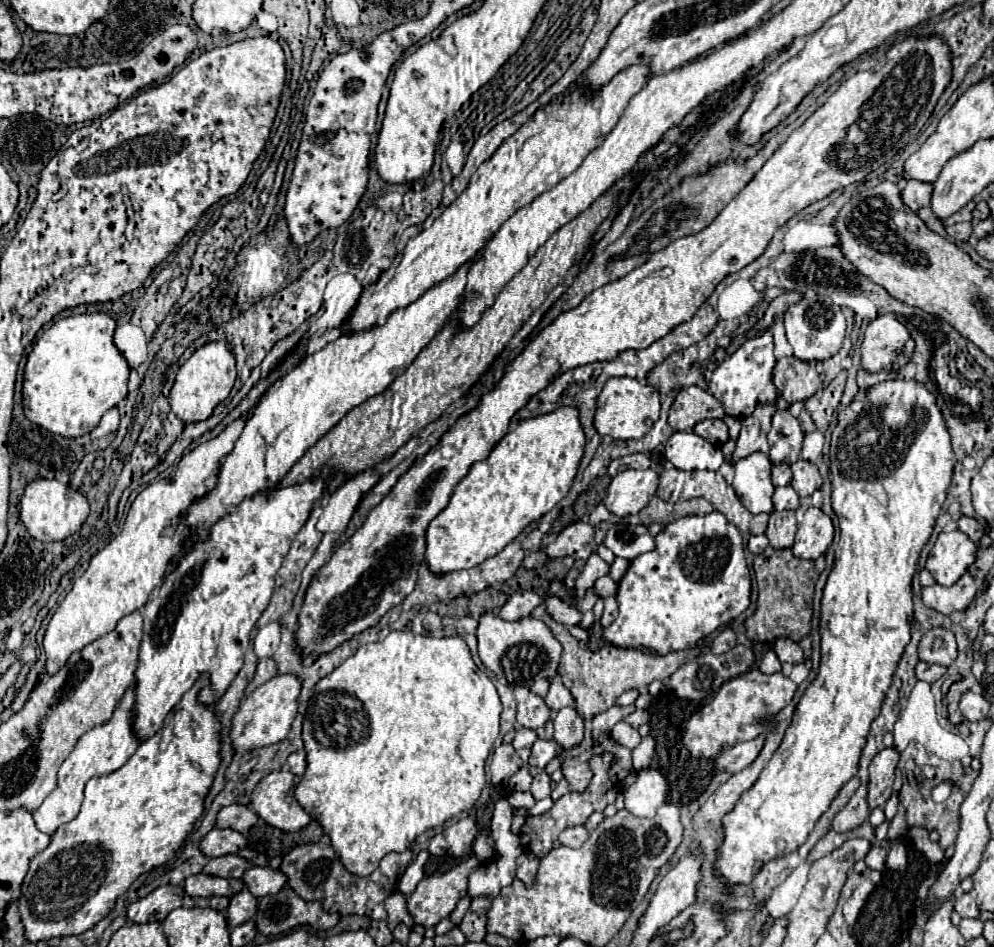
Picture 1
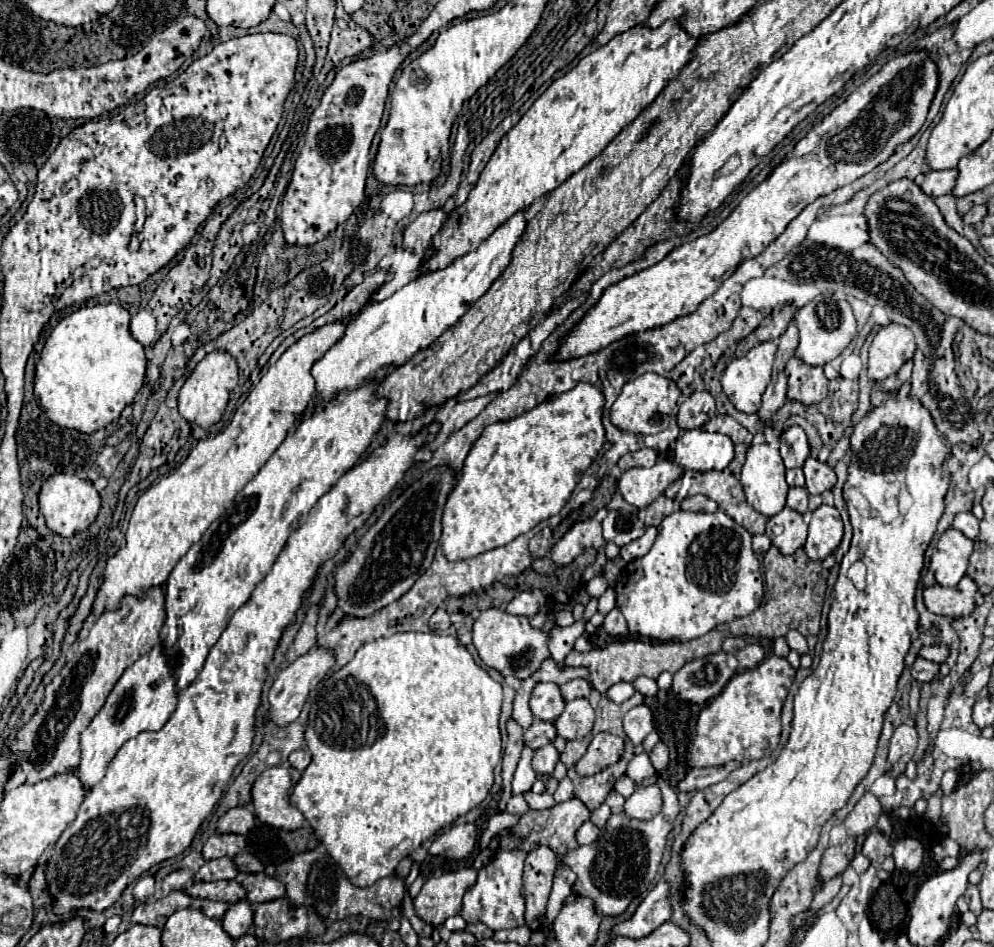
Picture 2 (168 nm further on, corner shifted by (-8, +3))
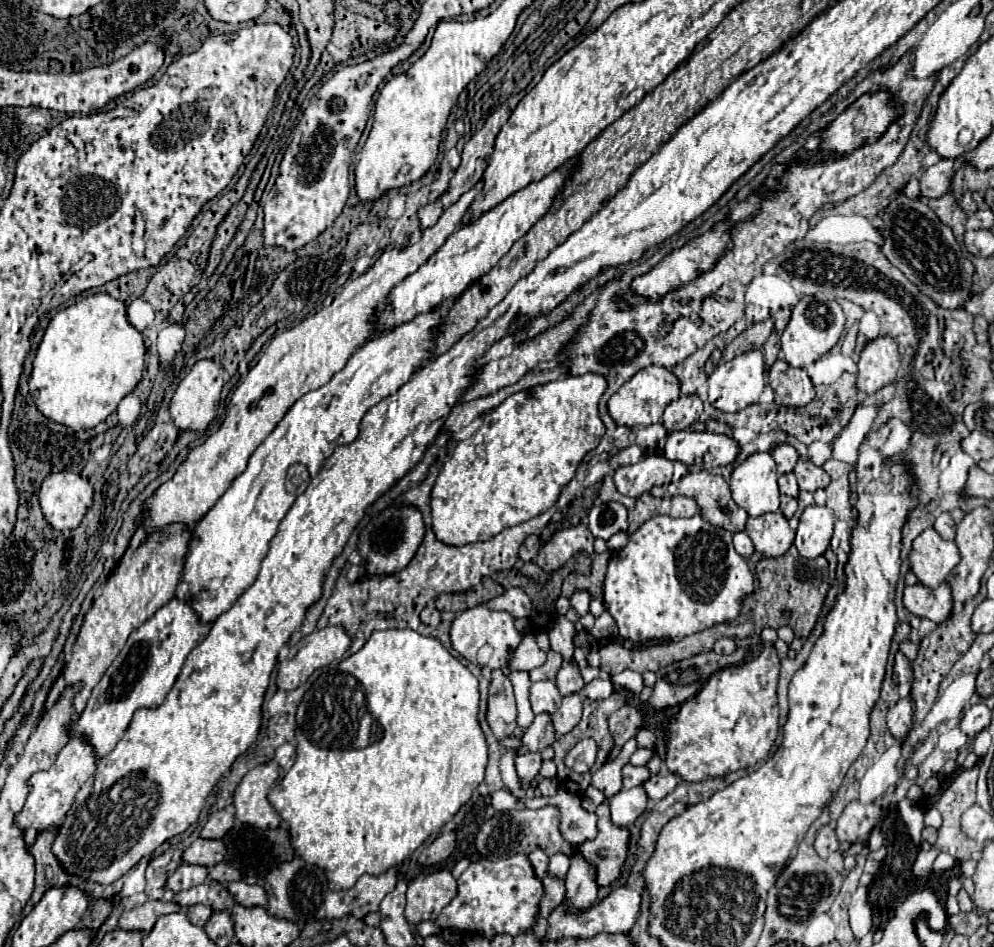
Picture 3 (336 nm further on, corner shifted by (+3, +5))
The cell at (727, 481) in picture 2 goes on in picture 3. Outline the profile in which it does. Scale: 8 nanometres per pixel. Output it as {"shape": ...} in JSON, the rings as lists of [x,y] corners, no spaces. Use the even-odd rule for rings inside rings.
{"shape":[[[691,471],[679,480],[677,495],[696,497],[702,517],[708,519],[708,523],[732,533],[744,531],[748,513],[734,503],[730,487],[722,475]]]}

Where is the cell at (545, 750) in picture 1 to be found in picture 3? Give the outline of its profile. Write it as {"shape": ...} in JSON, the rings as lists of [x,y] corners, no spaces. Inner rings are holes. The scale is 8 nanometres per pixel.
{"shape":[[[524,753],[524,755],[516,755],[516,771],[518,777],[524,785],[530,785],[530,781],[538,775],[542,767],[542,757],[540,753]]]}

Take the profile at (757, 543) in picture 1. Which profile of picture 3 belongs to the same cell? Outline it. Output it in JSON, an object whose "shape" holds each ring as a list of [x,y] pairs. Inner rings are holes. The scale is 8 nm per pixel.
{"shape":[[[740,531],[740,533],[734,535],[734,547],[736,547],[736,551],[738,551],[742,557],[750,557],[750,555],[754,553],[754,543],[752,543],[752,539],[748,537],[746,531]]]}

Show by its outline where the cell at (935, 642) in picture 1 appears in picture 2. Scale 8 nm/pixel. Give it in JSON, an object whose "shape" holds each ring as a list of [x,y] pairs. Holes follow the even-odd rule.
{"shape":[[[933,645],[933,647],[923,647],[919,651],[919,657],[927,659],[927,661],[933,661],[933,663],[943,663],[945,657],[947,657],[947,649],[943,645]]]}

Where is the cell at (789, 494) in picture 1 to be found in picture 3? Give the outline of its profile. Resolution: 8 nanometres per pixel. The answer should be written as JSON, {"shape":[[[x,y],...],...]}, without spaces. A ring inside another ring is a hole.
{"shape":[[[780,495],[780,511],[786,515],[786,517],[792,517],[798,509],[798,501],[794,497],[788,497],[788,495]]]}

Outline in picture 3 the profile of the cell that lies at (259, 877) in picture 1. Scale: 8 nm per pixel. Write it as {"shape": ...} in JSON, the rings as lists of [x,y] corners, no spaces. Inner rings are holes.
{"shape":[[[234,881],[228,885],[228,891],[244,907],[254,907],[254,905],[264,907],[268,903],[268,895],[266,895],[264,887],[260,887],[260,885],[248,885],[244,881]]]}

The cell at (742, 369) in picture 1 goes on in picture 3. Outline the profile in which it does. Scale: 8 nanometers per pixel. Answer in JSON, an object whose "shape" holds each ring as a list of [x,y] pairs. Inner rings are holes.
{"shape":[[[748,351],[744,355],[734,357],[732,361],[724,361],[714,369],[708,377],[708,399],[716,409],[726,413],[736,413],[752,403],[758,403],[764,391],[764,359],[762,351]]]}

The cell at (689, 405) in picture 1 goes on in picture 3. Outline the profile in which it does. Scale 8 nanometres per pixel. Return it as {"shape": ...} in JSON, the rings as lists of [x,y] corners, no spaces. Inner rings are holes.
{"shape":[[[680,395],[676,401],[672,401],[662,417],[664,427],[672,431],[682,431],[696,423],[702,415],[702,401],[698,395]]]}

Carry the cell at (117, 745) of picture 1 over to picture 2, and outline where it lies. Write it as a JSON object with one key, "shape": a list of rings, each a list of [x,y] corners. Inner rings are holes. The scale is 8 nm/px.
{"shape":[[[159,641],[149,653],[139,657],[135,665],[125,669],[125,673],[109,693],[105,705],[93,717],[89,727],[81,733],[79,779],[83,787],[91,789],[103,779],[107,765],[113,761],[125,741],[137,737],[141,731],[159,731],[175,711],[177,697],[179,689],[175,689],[171,659],[163,653],[163,643]]]}

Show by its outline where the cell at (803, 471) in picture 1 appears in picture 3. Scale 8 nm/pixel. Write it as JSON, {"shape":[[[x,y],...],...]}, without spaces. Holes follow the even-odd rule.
{"shape":[[[806,457],[798,459],[798,463],[794,467],[794,475],[798,479],[800,491],[816,491],[816,489],[822,489],[830,483],[830,475]]]}

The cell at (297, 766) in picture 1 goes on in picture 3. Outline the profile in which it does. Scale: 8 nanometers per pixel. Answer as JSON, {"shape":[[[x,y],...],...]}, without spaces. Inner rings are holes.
{"shape":[[[284,743],[284,745],[280,745],[280,747],[276,749],[274,761],[276,761],[284,771],[288,771],[288,769],[294,765],[294,759],[296,759],[296,749],[294,749],[292,743]]]}

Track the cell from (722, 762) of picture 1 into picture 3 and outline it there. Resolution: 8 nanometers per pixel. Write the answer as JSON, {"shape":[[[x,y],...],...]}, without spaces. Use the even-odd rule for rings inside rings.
{"shape":[[[660,773],[660,775],[652,775],[646,783],[644,783],[644,789],[646,789],[646,795],[654,801],[660,801],[664,799],[668,793],[674,791],[674,787],[680,783],[682,779],[676,775],[676,773]]]}

